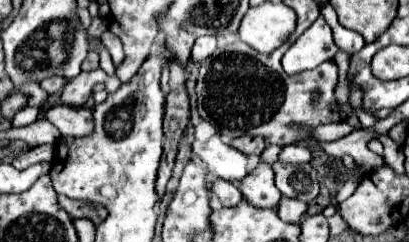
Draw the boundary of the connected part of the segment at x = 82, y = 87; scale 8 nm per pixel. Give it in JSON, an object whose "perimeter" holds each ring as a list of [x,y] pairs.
{"perimeter":[[[95,69],[95,71],[89,71],[89,73],[79,73],[75,79],[71,79],[65,85],[65,89],[61,93],[61,103],[69,105],[69,107],[81,107],[91,97],[95,83],[101,82],[105,83],[106,90],[112,91],[112,93],[121,86],[116,75],[112,78],[107,73],[103,73],[101,69]]]}

